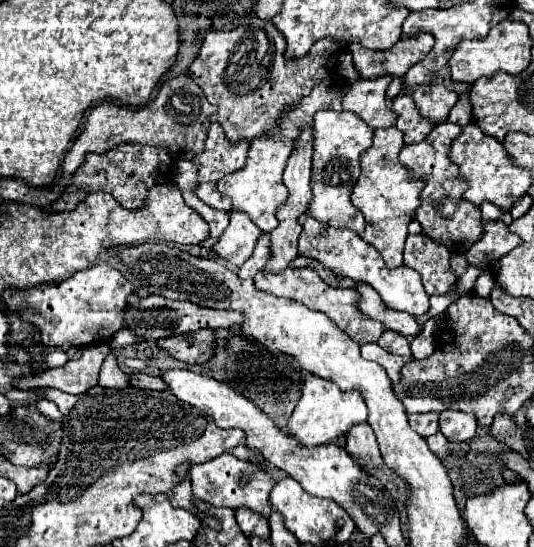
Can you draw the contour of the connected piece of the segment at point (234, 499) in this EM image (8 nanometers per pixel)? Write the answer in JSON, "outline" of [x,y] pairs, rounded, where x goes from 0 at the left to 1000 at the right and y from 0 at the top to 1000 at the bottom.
{"outline":[[[416,828],[412,835],[401,835],[378,850],[363,850],[356,857],[356,876],[360,876],[360,898],[371,898],[378,912],[397,920],[401,927],[431,927],[431,931],[449,931],[449,927],[468,927],[476,938],[491,945],[506,945],[509,927],[506,927],[506,898],[513,890],[509,872],[491,854],[468,854],[468,846],[453,846],[453,839],[438,839],[431,828]]]}

